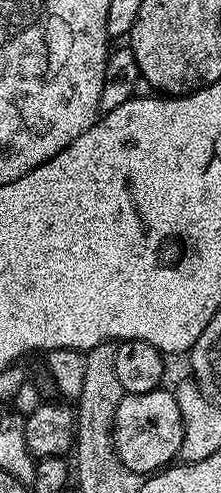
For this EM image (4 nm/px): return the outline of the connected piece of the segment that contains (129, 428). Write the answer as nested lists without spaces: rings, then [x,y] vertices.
[[[166,388],[140,394],[124,393],[121,404],[117,404],[111,435],[125,468],[140,476],[150,476],[164,469],[178,455],[183,439],[183,421],[174,393]]]

